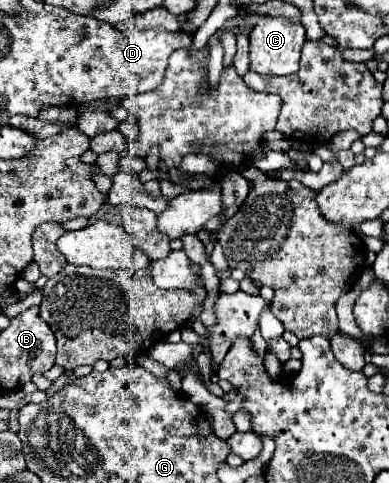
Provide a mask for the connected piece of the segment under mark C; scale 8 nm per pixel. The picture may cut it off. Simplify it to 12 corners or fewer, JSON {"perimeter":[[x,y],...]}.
{"perimeter":[[258,18],[250,70],[298,70],[306,30],[286,18]]}

